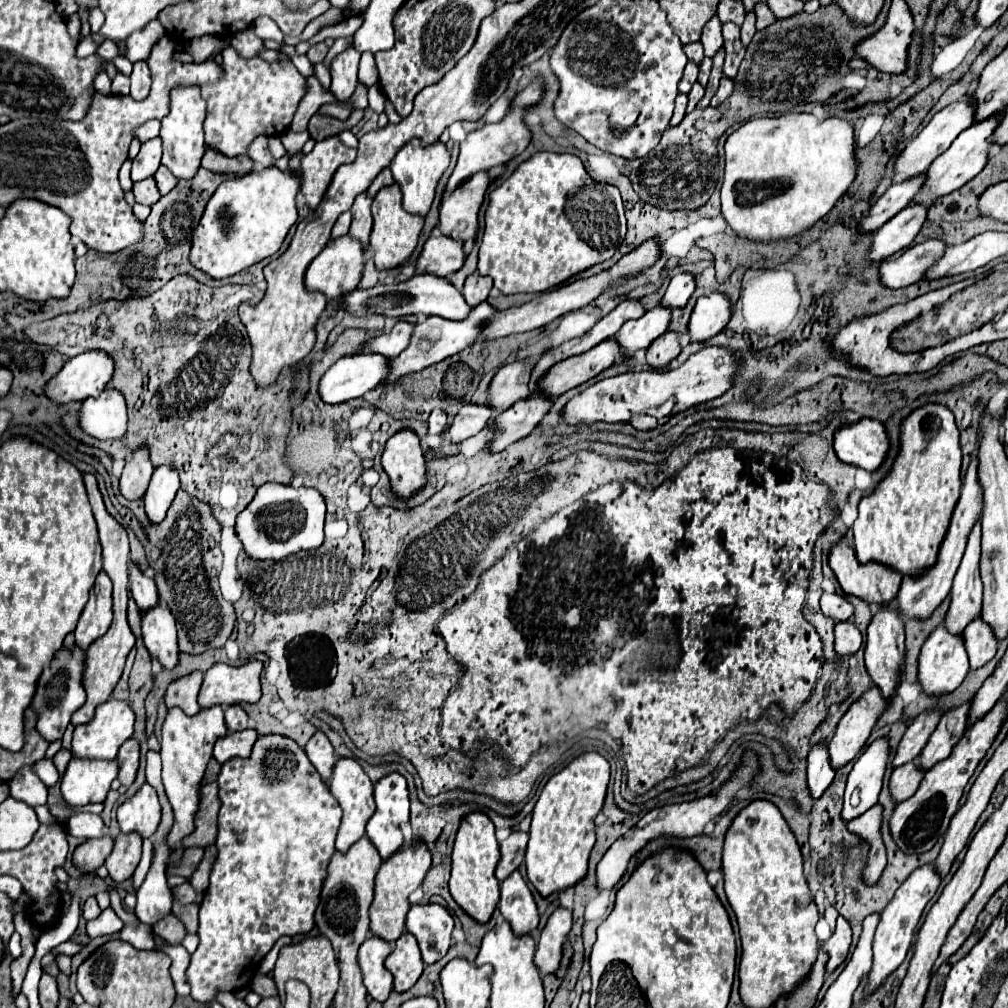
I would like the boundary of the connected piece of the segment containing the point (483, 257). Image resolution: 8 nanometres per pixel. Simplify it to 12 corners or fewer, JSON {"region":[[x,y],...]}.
{"region":[[537,152],[489,194],[479,274],[543,292],[615,254],[621,192]]}

